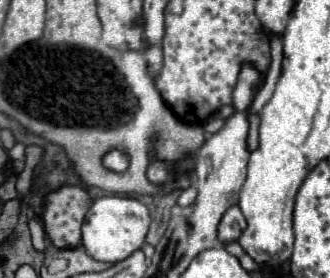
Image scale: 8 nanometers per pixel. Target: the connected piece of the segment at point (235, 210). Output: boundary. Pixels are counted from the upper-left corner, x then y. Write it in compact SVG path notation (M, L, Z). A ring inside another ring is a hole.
M231 206L225 214L223 214L223 218L221 218L221 222L219 222L219 240L223 242L223 244L229 244L229 242L237 242L239 240L239 236L241 236L241 232L245 230L245 218L243 218L243 212L241 212L241 208L239 206Z

